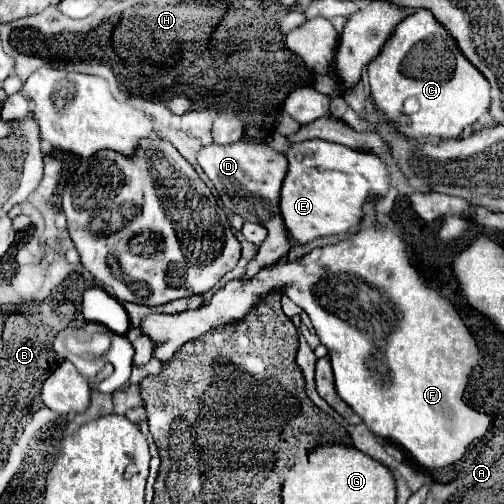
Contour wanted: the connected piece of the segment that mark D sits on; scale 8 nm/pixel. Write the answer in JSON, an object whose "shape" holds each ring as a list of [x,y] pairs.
{"shape":[[[238,141],[232,145],[212,143],[212,145],[200,149],[198,165],[204,169],[204,173],[212,181],[214,189],[218,191],[222,203],[232,213],[240,215],[244,221],[260,223],[268,229],[268,235],[258,249],[258,255],[248,265],[242,279],[250,279],[262,267],[268,267],[268,265],[280,261],[282,257],[286,257],[294,245],[294,241],[284,225],[284,219],[280,215],[280,189],[282,189],[282,181],[288,171],[286,155],[272,149],[268,143],[260,143],[260,141]]]}

